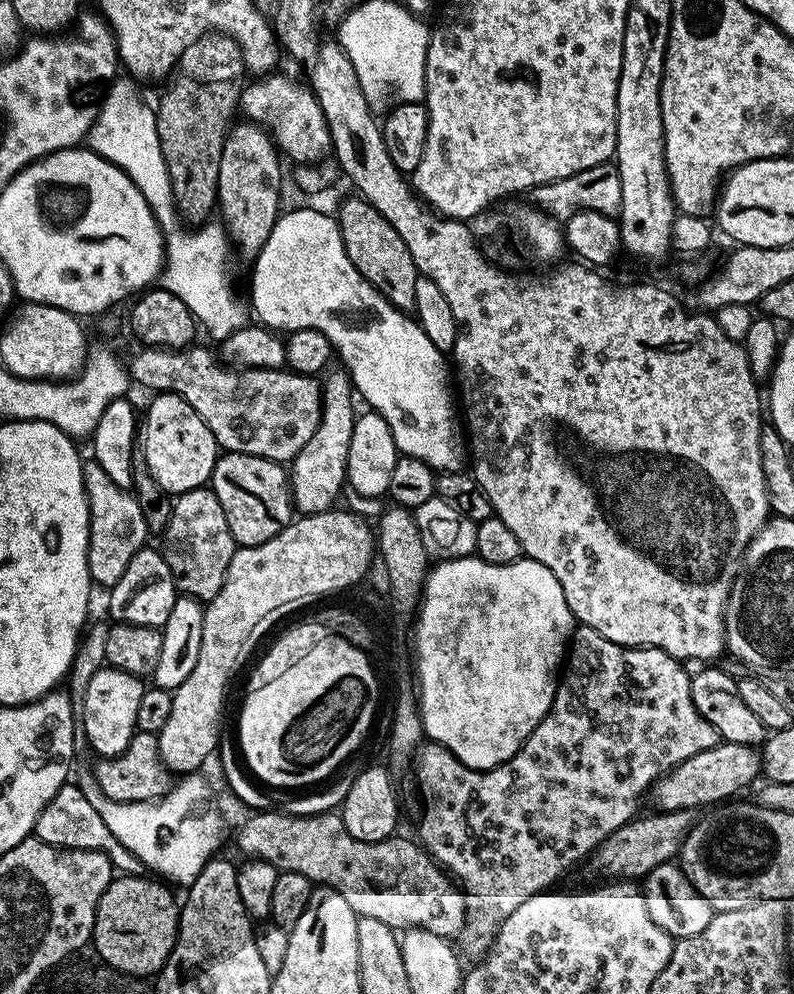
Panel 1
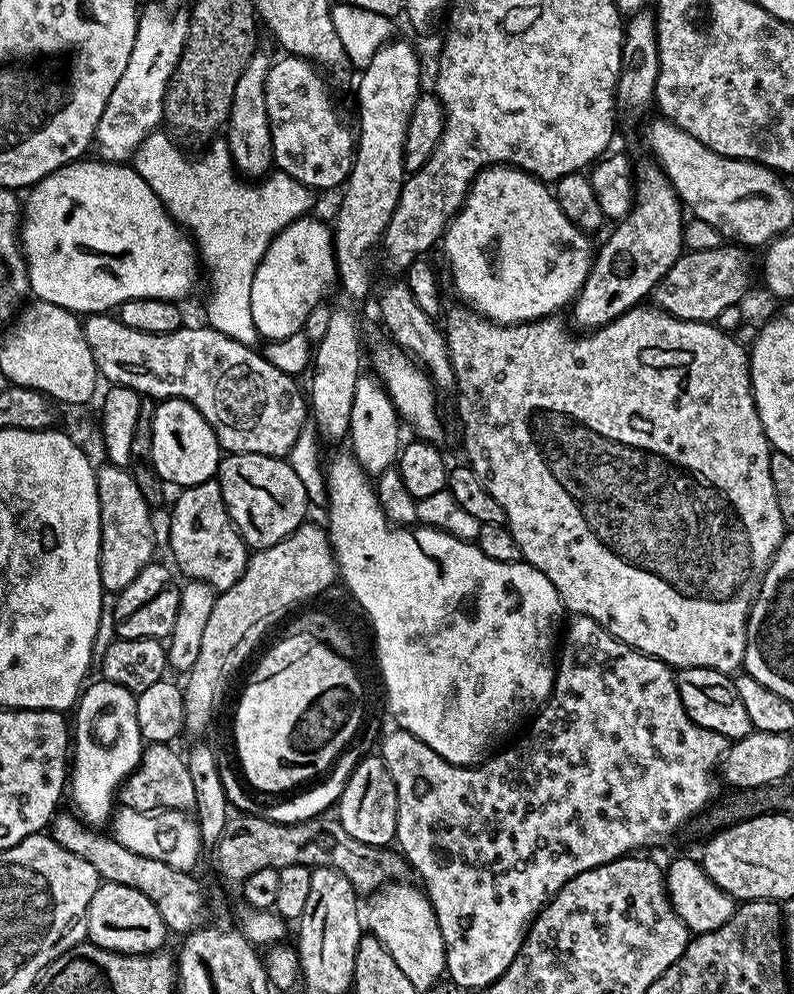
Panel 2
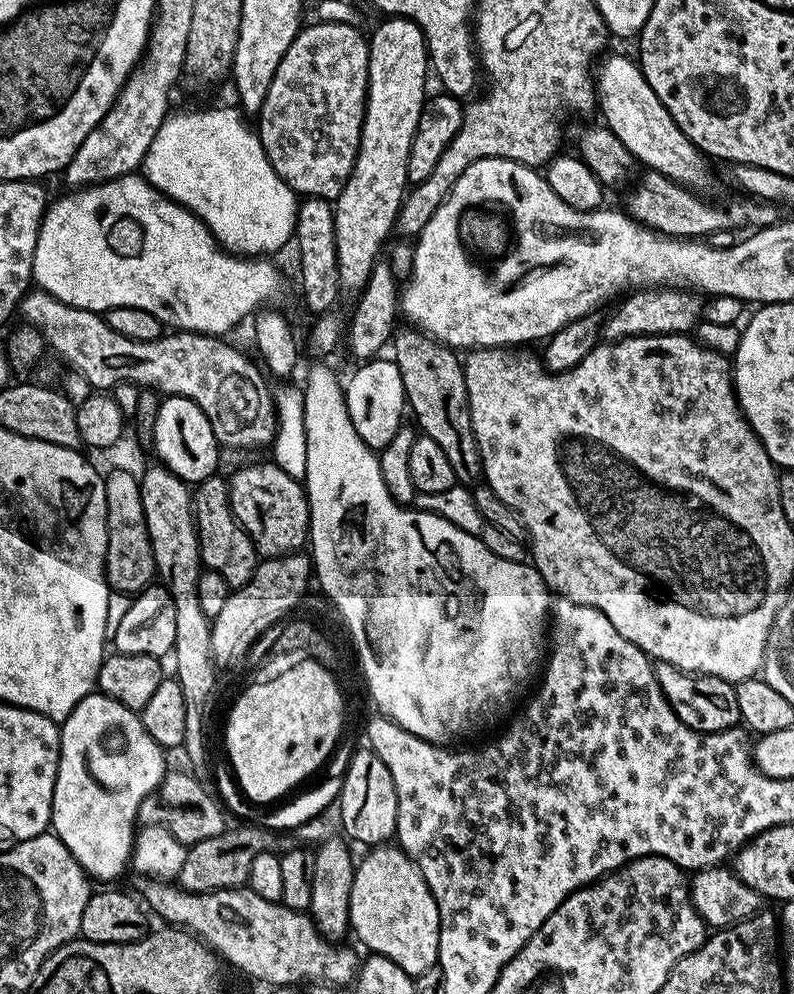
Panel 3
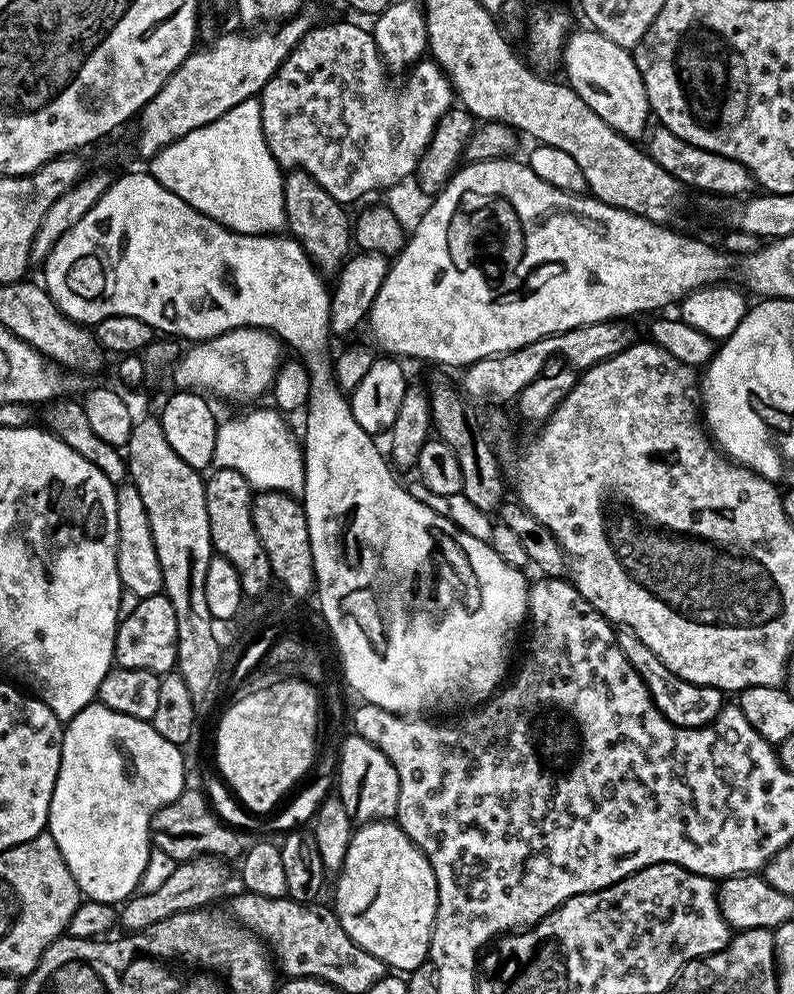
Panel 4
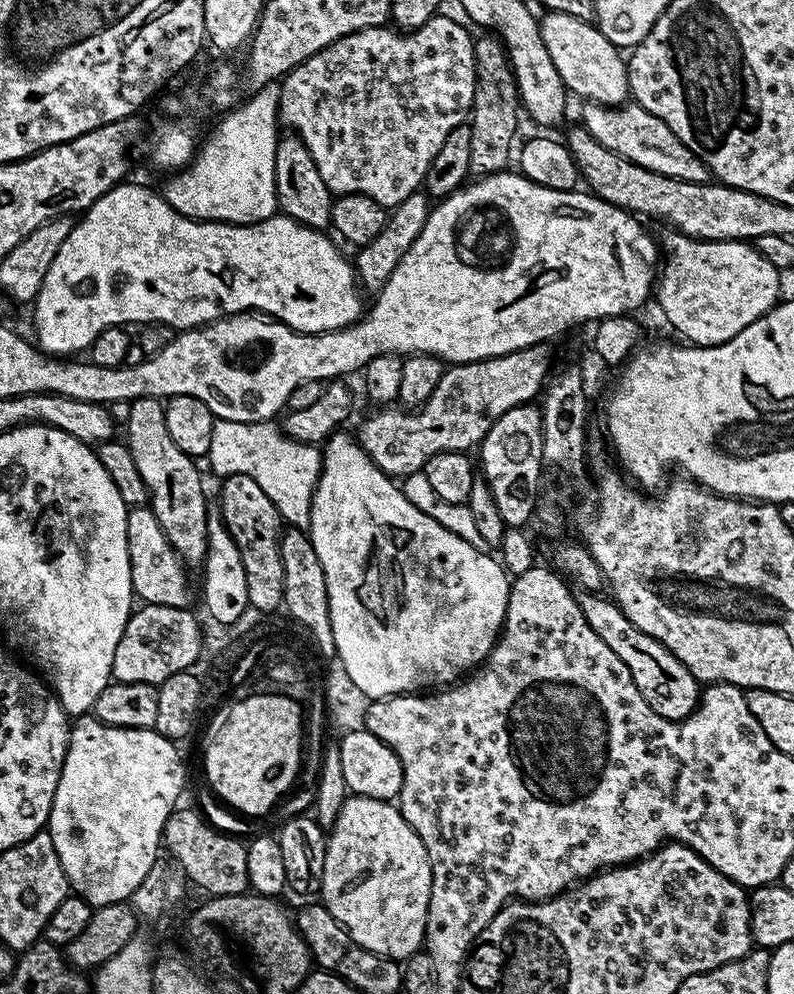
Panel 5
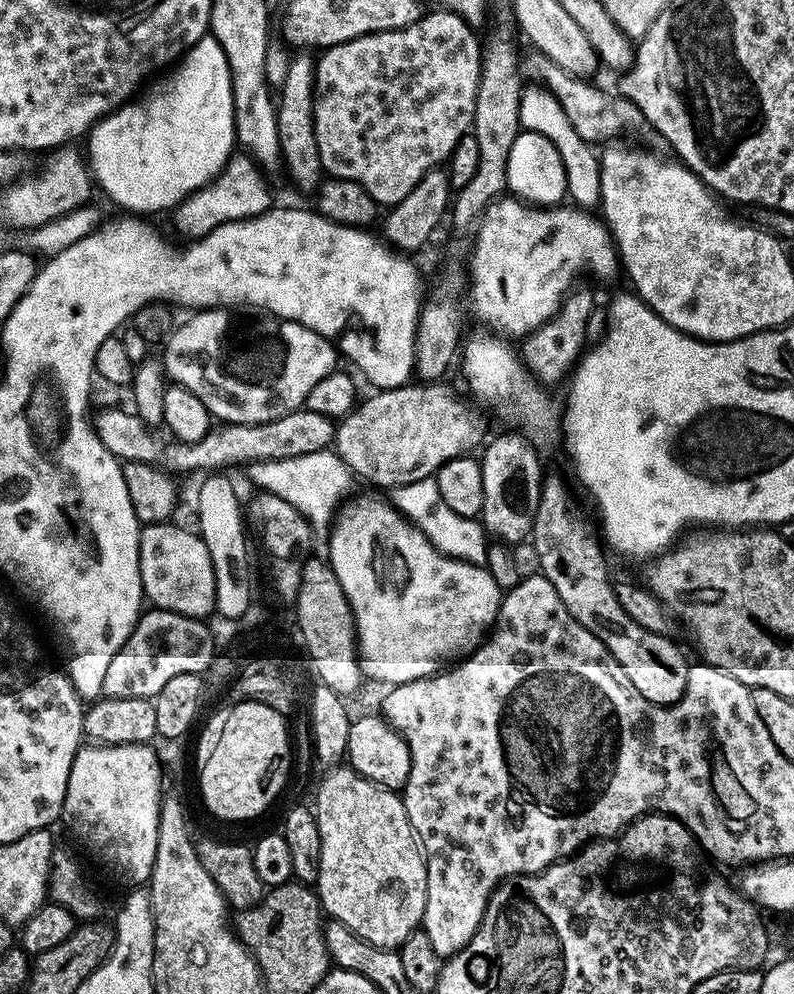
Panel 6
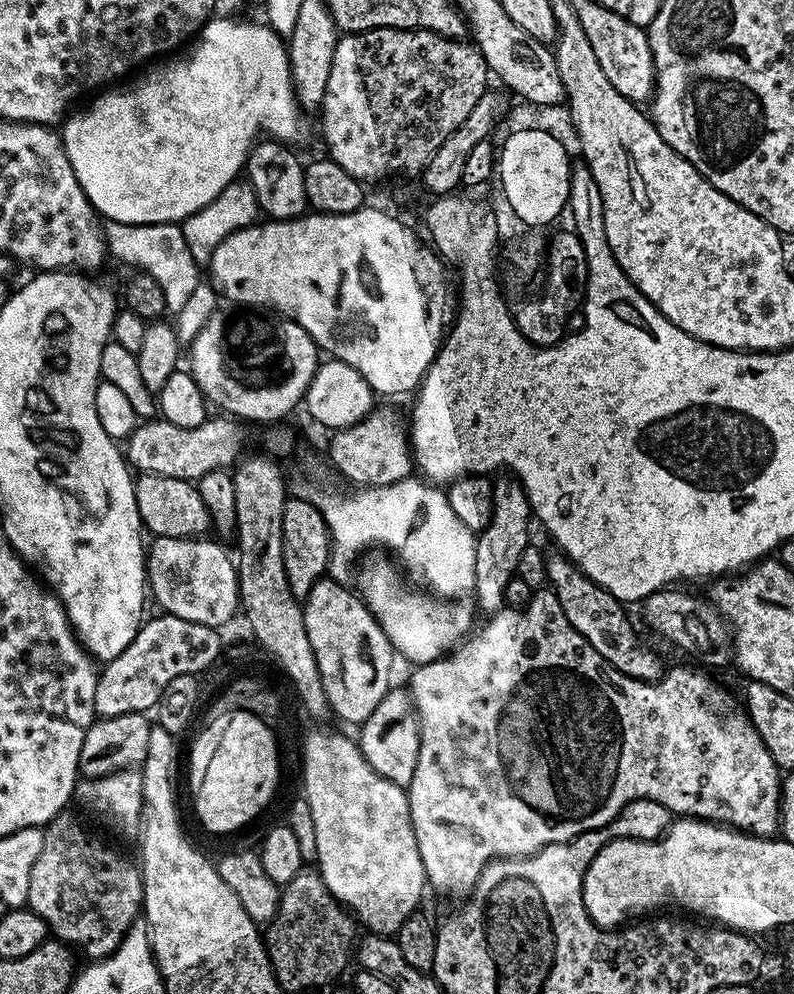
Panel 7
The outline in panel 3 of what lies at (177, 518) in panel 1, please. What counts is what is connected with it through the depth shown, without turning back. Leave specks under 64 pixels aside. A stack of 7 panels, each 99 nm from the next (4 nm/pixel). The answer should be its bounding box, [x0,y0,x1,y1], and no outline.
[192,474,258,590]

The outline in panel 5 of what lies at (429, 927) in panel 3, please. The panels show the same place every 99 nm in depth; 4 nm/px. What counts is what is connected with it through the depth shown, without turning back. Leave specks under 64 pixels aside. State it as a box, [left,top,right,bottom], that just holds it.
[318,795,432,962]

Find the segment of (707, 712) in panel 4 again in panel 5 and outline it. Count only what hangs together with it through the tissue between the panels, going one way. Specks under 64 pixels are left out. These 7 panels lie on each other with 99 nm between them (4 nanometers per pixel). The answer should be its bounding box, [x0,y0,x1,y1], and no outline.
[579,594,701,721]

